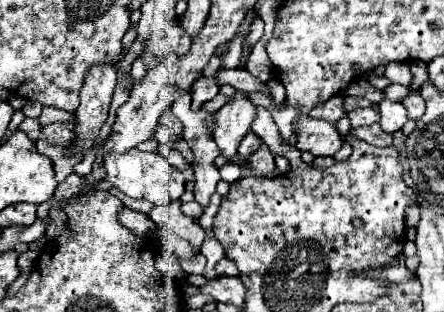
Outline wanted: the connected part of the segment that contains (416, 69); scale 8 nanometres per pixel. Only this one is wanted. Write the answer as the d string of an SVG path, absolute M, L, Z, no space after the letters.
M412 62L412 84L410 84L410 92L420 90L422 84L428 80L426 66L428 66L426 62Z

